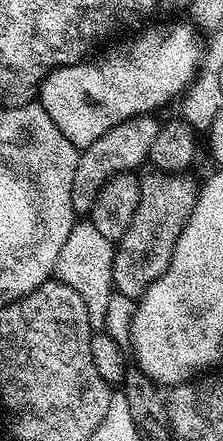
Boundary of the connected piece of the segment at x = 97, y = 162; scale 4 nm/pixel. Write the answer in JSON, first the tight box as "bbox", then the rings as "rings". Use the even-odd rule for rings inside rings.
{"bbox":[71,115,162,214],"rings":[[[153,115],[131,117],[111,127],[107,135],[95,139],[95,143],[80,150],[75,167],[75,183],[71,183],[71,207],[74,214],[88,214],[102,185],[114,174],[140,170],[140,165],[149,161],[149,152],[155,143],[155,135],[159,135],[162,126],[162,122],[156,121],[155,118]]]}

